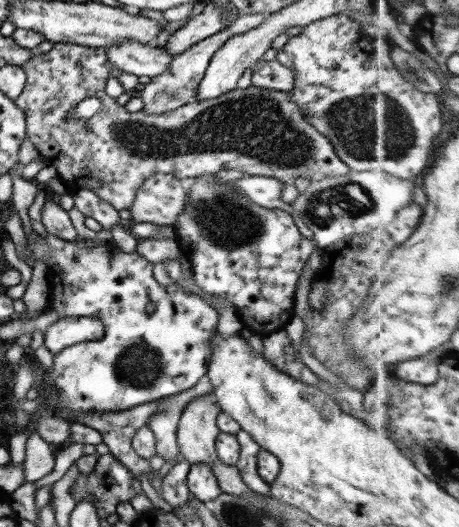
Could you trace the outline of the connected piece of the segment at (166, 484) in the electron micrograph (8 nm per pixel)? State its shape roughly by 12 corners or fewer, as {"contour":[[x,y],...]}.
{"contour":[[175,463],[160,481],[159,496],[172,508],[191,495],[189,465]]}

